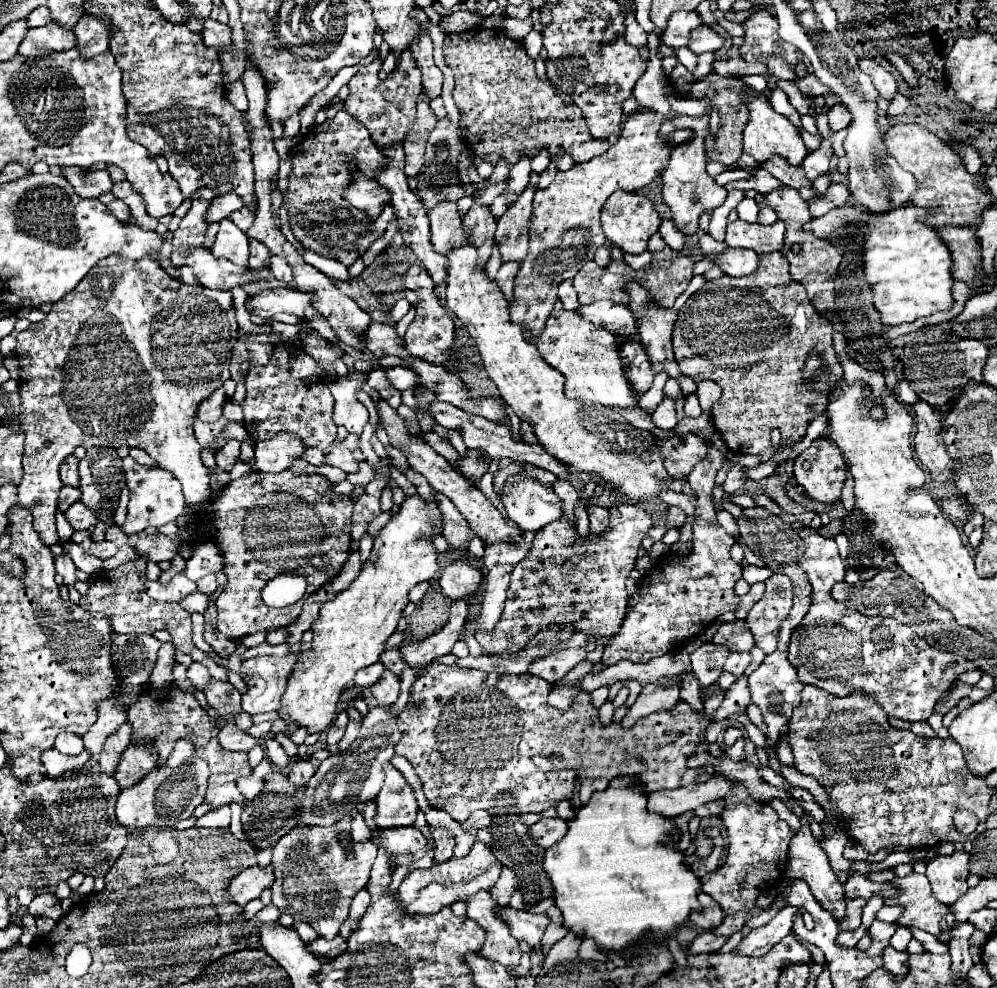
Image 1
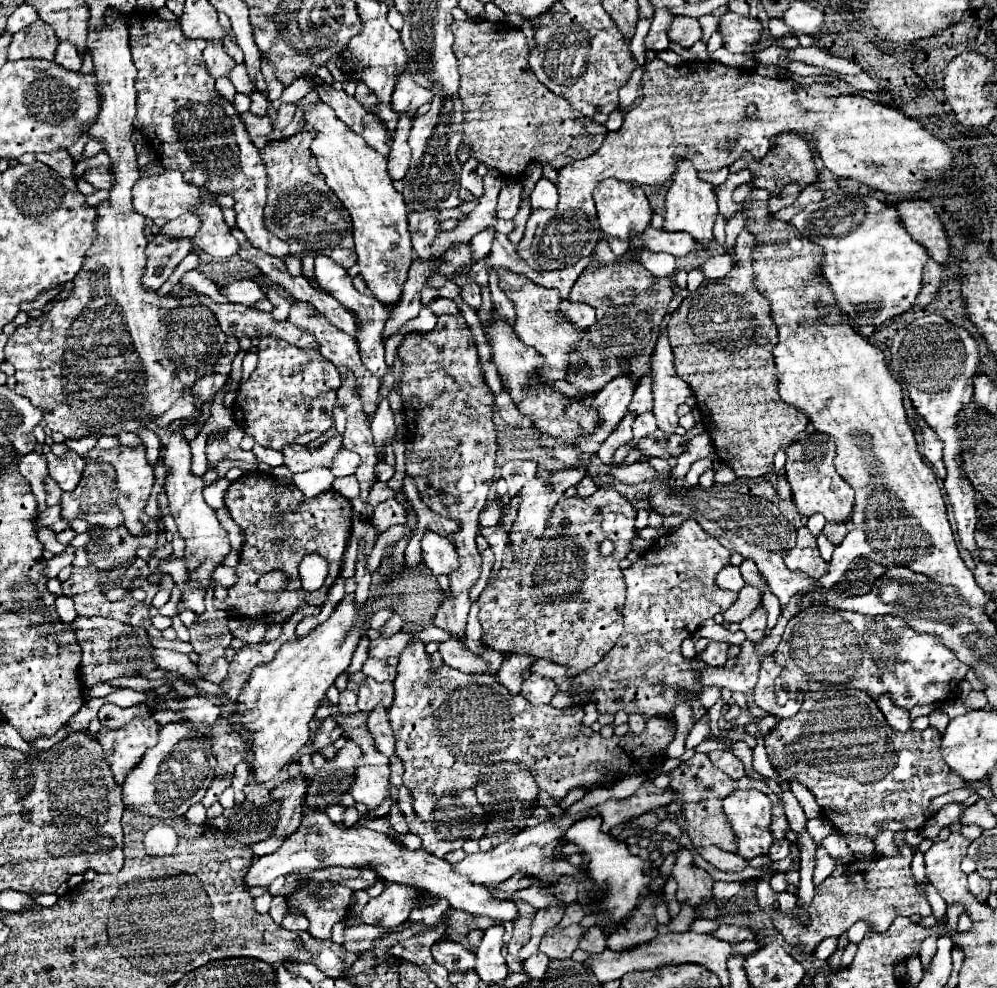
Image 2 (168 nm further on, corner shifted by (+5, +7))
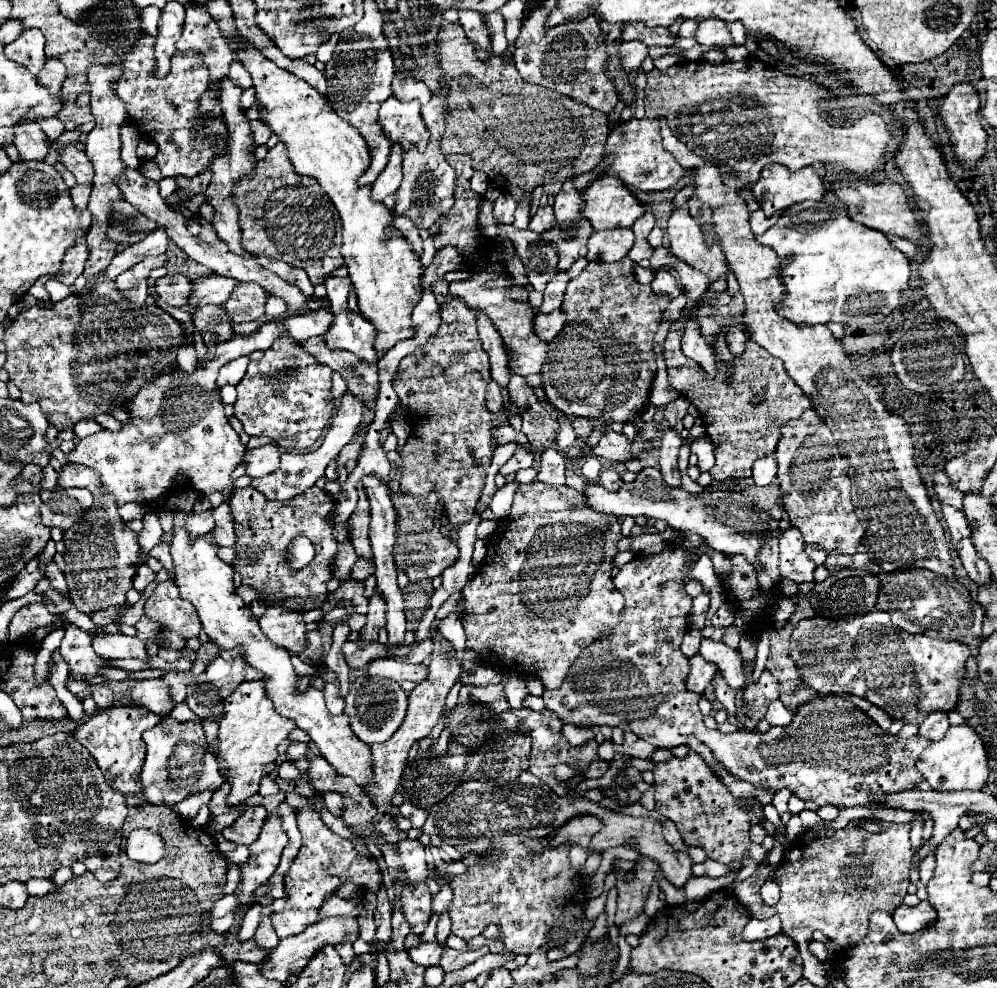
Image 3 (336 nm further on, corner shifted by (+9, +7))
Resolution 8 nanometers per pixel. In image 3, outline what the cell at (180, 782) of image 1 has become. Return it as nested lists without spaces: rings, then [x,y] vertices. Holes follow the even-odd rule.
[[[167,715],[153,729],[143,733],[143,741],[147,745],[147,757],[141,771],[141,783],[147,803],[173,807],[193,793],[205,789],[217,791],[217,785],[221,785],[217,761],[213,761],[213,755],[209,753],[209,745],[199,721],[181,723]]]

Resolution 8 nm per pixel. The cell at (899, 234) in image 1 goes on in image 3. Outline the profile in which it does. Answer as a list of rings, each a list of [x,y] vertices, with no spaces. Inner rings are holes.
[[[825,201],[795,203],[781,213],[779,221],[769,231],[757,235],[755,239],[759,245],[771,247],[781,261],[785,299],[775,303],[775,311],[797,325],[825,325],[831,321],[841,325],[869,325],[873,321],[881,321],[899,307],[901,295],[909,287],[911,269],[907,257],[897,251],[881,231],[851,221],[841,205],[829,205]]]

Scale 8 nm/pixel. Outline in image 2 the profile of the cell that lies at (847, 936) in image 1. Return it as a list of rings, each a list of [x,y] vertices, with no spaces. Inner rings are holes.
[[[829,937],[829,939],[825,939],[825,941],[821,941],[821,943],[817,945],[815,955],[817,955],[817,959],[825,961],[833,951],[835,951],[835,939],[833,939],[833,937]]]

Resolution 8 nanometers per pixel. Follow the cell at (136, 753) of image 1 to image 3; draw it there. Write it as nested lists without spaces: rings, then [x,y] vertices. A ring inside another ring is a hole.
[[[119,705],[119,707],[107,707],[93,717],[87,717],[87,721],[79,723],[73,731],[73,737],[93,755],[95,763],[105,775],[105,781],[119,793],[127,795],[139,795],[141,793],[141,769],[145,761],[145,743],[141,739],[143,731],[155,727],[161,721],[159,715],[151,713],[145,707],[133,707],[133,705]]]

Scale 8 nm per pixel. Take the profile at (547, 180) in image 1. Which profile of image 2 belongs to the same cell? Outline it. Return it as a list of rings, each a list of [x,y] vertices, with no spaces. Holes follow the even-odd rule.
[[[541,177],[531,191],[531,207],[535,209],[553,209],[557,205],[557,187],[553,181]]]

